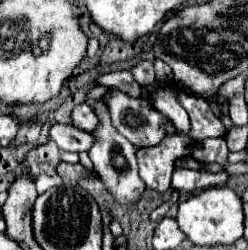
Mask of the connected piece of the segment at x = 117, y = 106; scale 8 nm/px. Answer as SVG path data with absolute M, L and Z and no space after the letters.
M110 89L104 97L112 125L132 145L152 147L166 137L166 125L170 121L168 117L162 117L148 99L130 97L118 89Z

